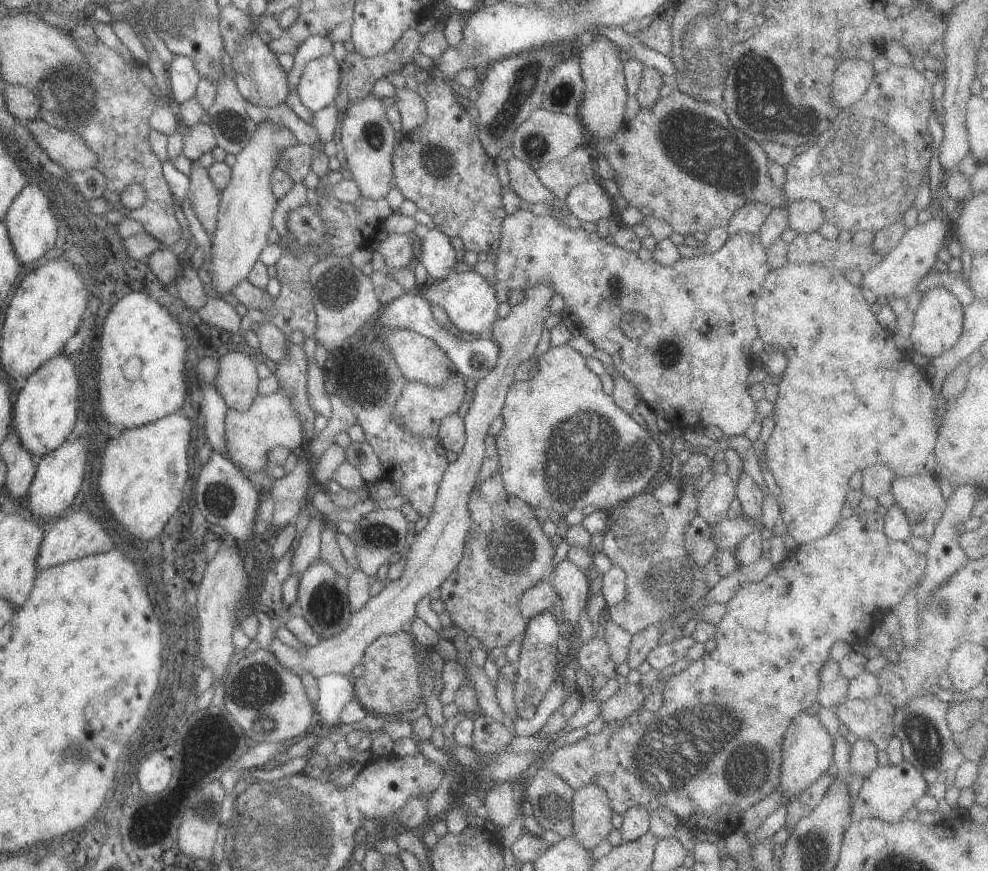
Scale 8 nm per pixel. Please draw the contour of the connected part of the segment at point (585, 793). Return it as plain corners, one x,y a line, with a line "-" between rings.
592,784
574,790
571,799
572,827
569,836
584,849
591,850
611,832
610,802
604,790

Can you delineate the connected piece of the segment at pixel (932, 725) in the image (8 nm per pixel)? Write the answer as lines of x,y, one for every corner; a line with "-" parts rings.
938,696
931,697
911,697
903,706
894,709
892,723
894,726
894,736
900,740
900,751
903,758
909,761
921,774
927,783
925,795
941,799
945,790
953,786
954,776
957,767
963,762
960,750
955,748
952,741
952,732
946,725
945,713
948,703
940,701

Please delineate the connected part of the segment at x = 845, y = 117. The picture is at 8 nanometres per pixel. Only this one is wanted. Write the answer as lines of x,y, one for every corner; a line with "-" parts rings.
888,64
885,69
880,69
877,73
874,73
867,87
867,90
863,93
863,96
856,100
851,106
842,108
835,115
835,118
831,120
831,126
825,129
823,134
819,134
819,138
815,140
812,145
806,146
806,150
799,155
795,155
795,158
784,168
785,169
785,182
782,186
782,194
785,201
796,201
799,199
809,199
819,203
825,222
834,224
839,230
851,230
851,232
857,232
858,230
870,230
876,233
880,228
894,223
896,220
902,218
903,213
913,205
913,199
916,195
918,187
923,173
928,167
929,159
931,158
931,136
927,131
927,118
933,110
931,83
925,79
923,72
919,73
913,67
900,67
897,65

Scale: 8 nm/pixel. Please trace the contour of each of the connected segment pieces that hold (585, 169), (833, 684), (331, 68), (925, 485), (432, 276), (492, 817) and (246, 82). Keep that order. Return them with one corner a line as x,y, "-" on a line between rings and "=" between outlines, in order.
579,145
565,157
534,169
535,174
555,198
564,200
575,185
592,180
595,168
591,165
591,153
586,146
=
828,658
819,669
816,694
817,706
829,707
846,700
847,679
840,675
838,664
=
331,54
309,60
303,66
295,88
299,102
311,112
333,104
338,78
339,66
=
932,472
922,475
911,475
907,478
895,477
891,481
888,490
893,496
895,505
897,505
906,516
910,528
911,536
917,536
923,540
929,541
934,531
934,526
939,522
944,511
946,500
939,493
939,484
=
437,227
428,230
422,240
415,262
425,268
429,281
443,280
452,272
456,250
449,245
449,237
=
503,781
488,786
483,806
486,810
486,820
497,828
506,827
511,820
520,814
520,798
513,794
515,782
=
246,31
238,41
236,53
230,58
233,82
239,94
252,105
274,107
284,102
288,93
286,72
278,65
276,56
256,33

